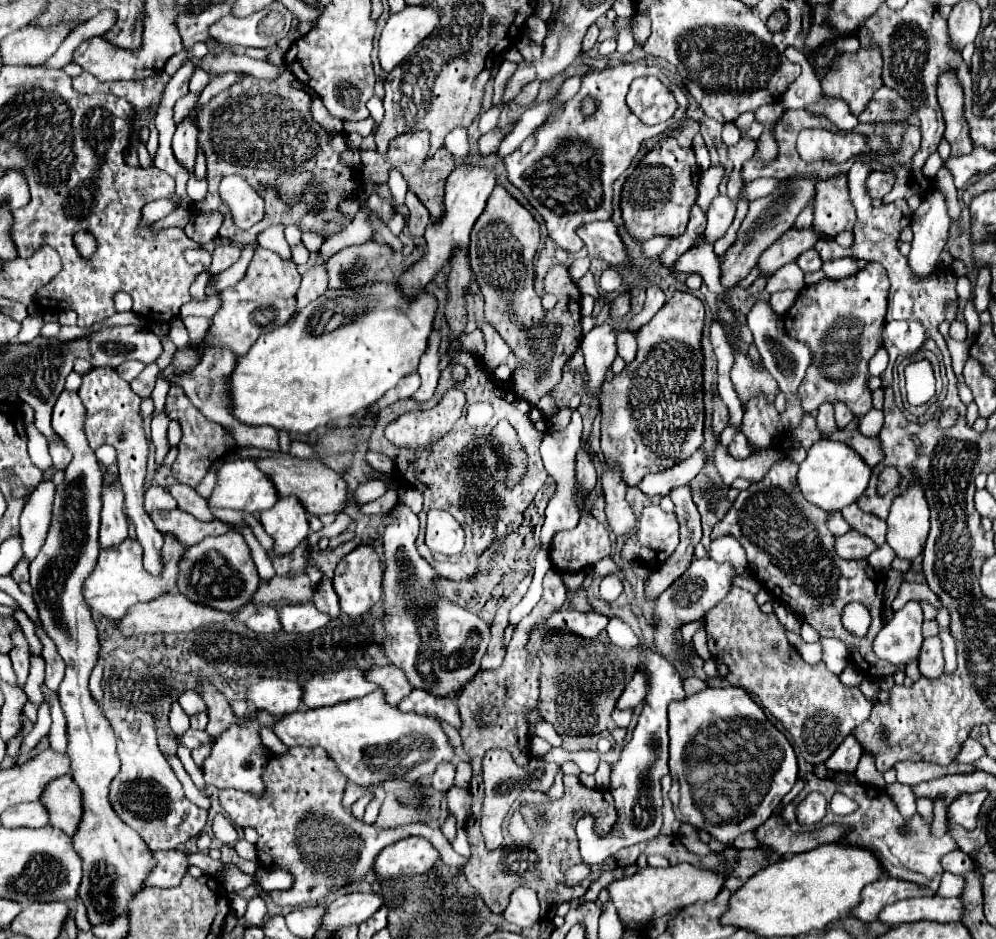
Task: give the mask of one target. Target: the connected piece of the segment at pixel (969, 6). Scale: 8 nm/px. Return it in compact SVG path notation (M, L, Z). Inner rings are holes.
M960 1L948 17L948 39L954 51L962 51L968 43L974 43L978 35L980 7L974 3Z

